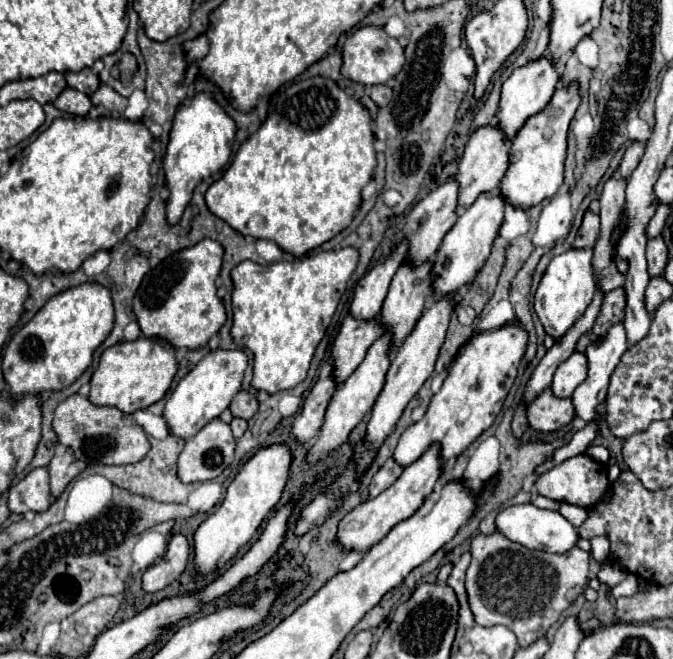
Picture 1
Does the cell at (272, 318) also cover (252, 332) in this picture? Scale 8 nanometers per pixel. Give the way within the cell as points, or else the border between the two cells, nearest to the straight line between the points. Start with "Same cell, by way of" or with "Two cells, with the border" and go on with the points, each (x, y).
Same cell, by way of (264, 328)

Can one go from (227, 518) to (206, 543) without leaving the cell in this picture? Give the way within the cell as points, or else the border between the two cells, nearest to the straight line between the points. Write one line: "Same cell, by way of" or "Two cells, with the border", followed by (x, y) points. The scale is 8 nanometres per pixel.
Same cell, by way of (214, 531)

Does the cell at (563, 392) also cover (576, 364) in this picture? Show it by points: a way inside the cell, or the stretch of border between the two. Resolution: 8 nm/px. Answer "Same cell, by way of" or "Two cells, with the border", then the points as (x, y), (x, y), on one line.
Same cell, by way of (564, 393), (570, 383)

